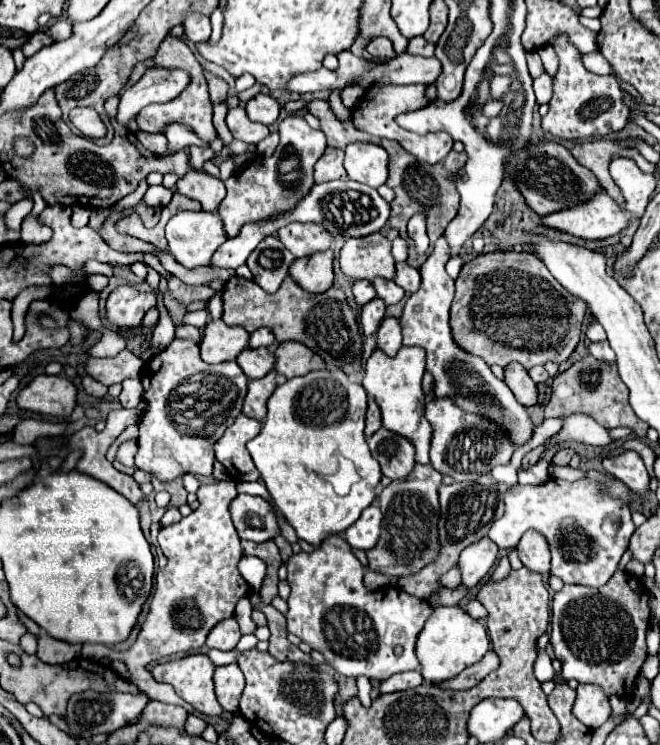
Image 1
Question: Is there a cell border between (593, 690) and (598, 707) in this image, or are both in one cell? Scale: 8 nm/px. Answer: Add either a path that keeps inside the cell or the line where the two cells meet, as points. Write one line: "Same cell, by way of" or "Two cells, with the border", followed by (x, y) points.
Same cell, by way of (594, 700)

